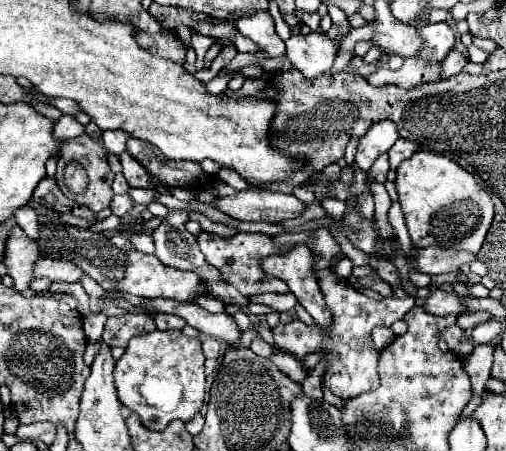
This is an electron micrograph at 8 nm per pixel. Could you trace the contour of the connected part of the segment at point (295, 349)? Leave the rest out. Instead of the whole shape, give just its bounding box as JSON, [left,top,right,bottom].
[273,227,415,399]

